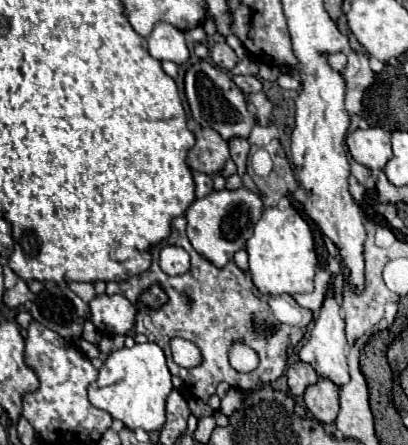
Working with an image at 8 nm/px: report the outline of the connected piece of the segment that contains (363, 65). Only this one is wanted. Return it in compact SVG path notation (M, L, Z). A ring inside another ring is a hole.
M350 51L348 53L348 65L344 69L344 79L348 89L366 89L374 81L374 71L370 69L370 55Z

